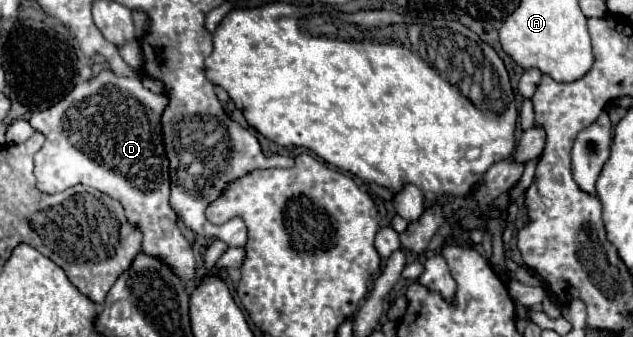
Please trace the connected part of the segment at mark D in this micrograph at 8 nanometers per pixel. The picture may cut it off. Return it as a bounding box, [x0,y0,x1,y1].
[29,68,195,278]

